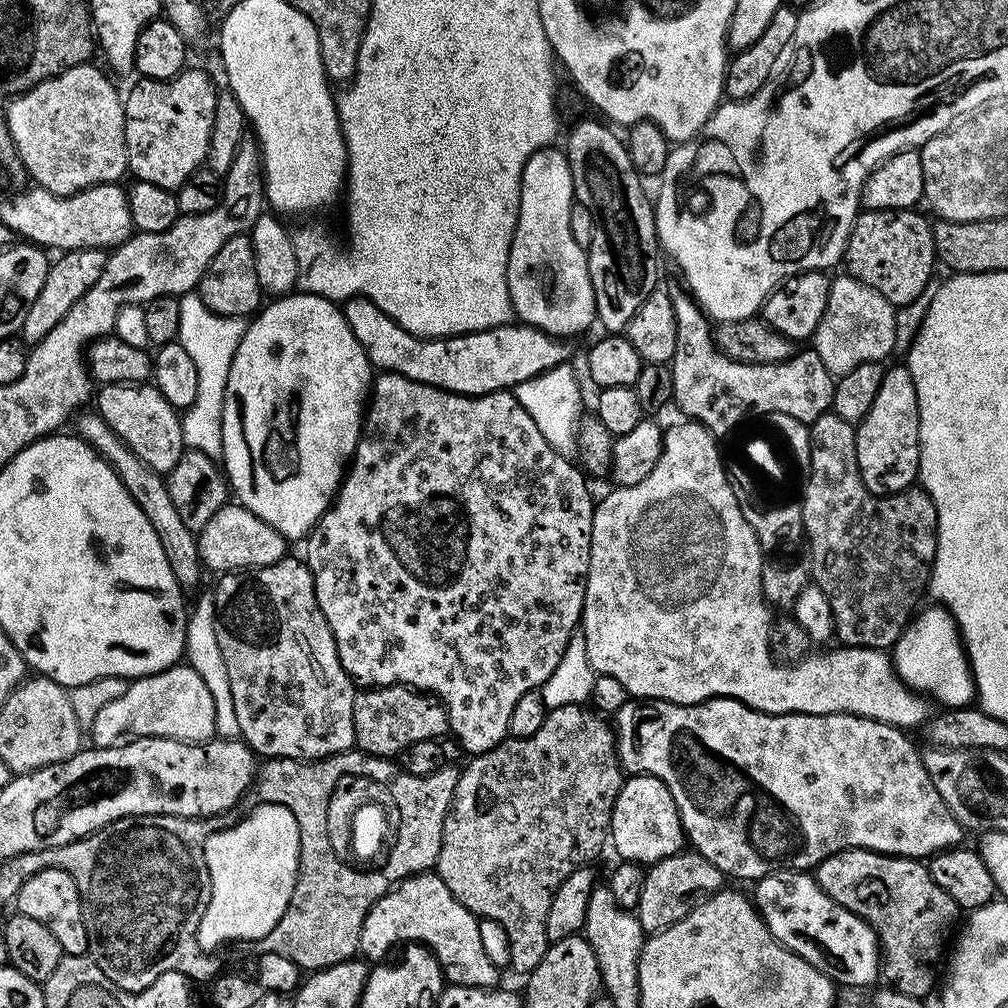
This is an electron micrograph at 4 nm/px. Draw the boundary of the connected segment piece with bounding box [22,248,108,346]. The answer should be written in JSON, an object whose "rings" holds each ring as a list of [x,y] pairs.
{"rings":[[[79,248],[73,252],[57,255],[57,257],[57,260],[55,257],[49,263],[46,282],[42,282],[42,290],[38,290],[38,298],[34,298],[30,310],[26,310],[22,339],[29,346],[46,338],[46,334],[50,334],[50,330],[54,330],[54,326],[58,326],[58,322],[66,318],[70,306],[74,306],[74,302],[78,302],[78,298],[82,298],[82,294],[86,294],[86,290],[90,290],[94,282],[98,282],[98,274],[102,274],[108,261],[103,248]]]}

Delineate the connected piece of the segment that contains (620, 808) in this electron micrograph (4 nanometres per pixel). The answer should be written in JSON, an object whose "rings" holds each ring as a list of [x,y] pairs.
{"rings":[[[632,774],[625,779],[612,807],[610,844],[616,847],[621,861],[645,866],[685,851],[684,827],[680,821],[678,806],[674,802],[674,794],[670,794],[666,782],[643,774]]]}

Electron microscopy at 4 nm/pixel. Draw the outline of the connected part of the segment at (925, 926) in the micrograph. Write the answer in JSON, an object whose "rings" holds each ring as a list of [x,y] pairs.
{"rings":[[[848,848],[844,852],[835,852],[816,865],[814,875],[822,890],[826,890],[826,894],[830,894],[834,902],[858,914],[876,931],[882,953],[883,979],[902,994],[928,998],[936,984],[936,972],[932,967],[939,962],[944,947],[945,952],[949,947],[950,937],[957,927],[956,912],[958,913],[954,898],[950,898],[950,894],[946,894],[946,890],[942,890],[942,886],[934,882],[928,864],[910,860],[907,856],[886,856],[883,852],[869,852],[866,848]]]}

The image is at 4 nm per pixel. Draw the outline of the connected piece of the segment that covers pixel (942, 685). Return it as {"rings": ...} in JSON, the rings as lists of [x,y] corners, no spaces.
{"rings":[[[942,606],[931,607],[925,612],[917,611],[898,642],[892,645],[892,665],[913,692],[927,694],[944,708],[963,708],[973,703],[976,694],[972,669],[968,666],[968,654],[964,651],[956,619]]]}

